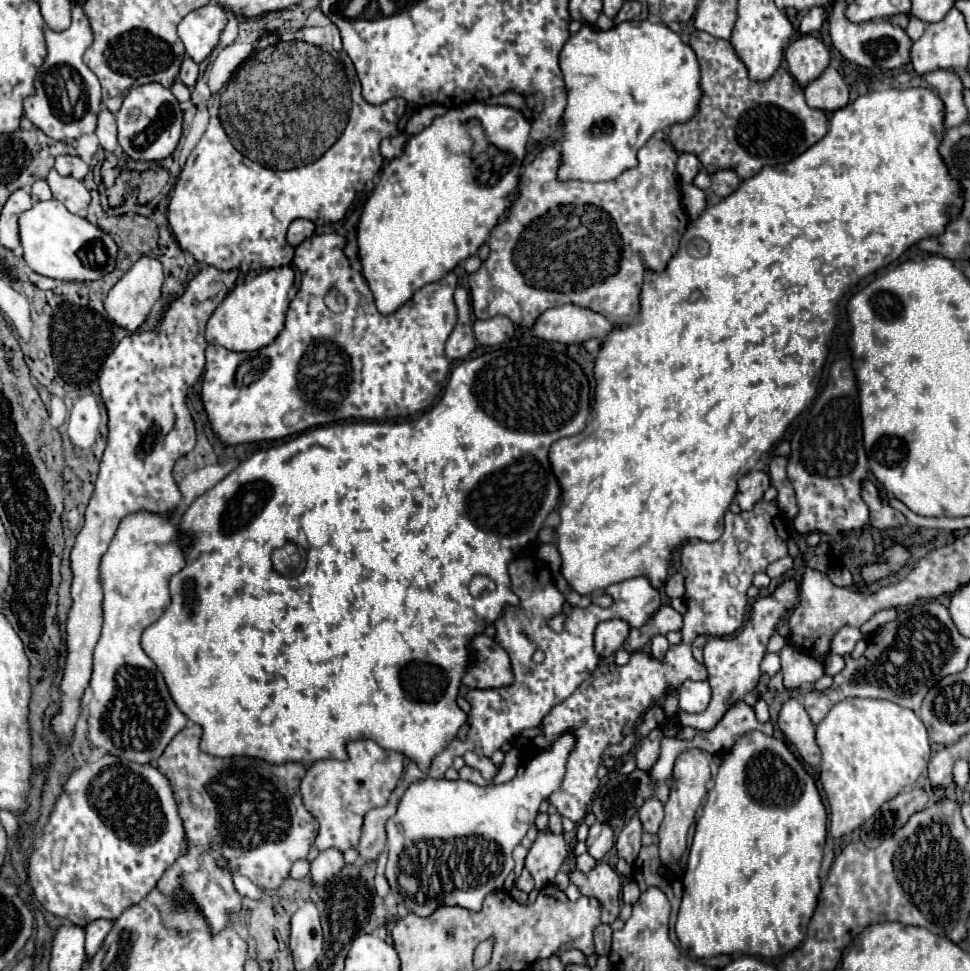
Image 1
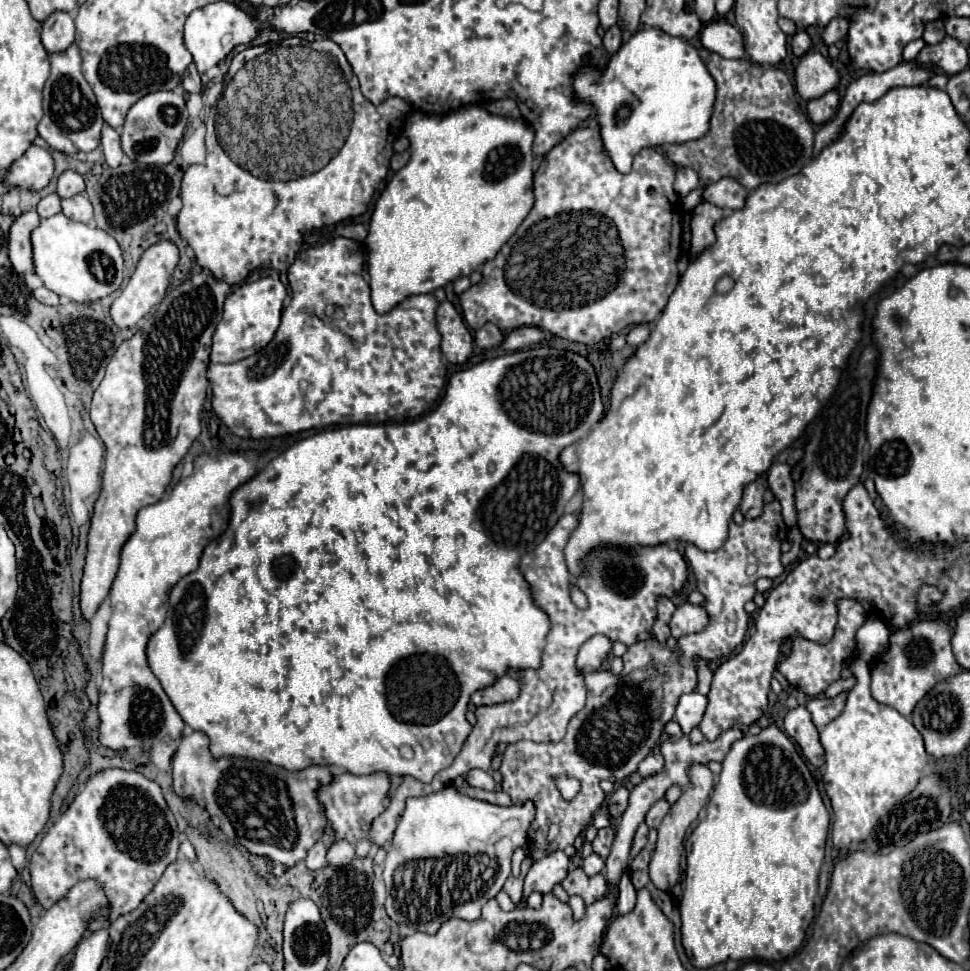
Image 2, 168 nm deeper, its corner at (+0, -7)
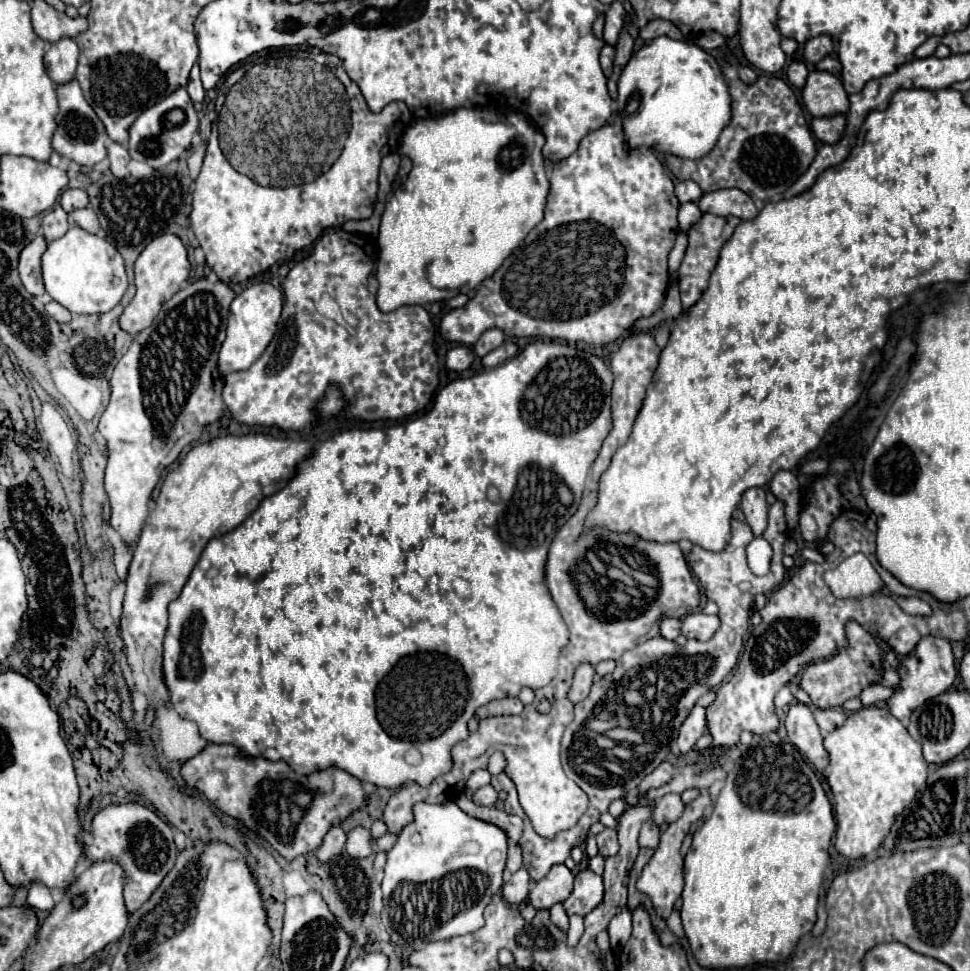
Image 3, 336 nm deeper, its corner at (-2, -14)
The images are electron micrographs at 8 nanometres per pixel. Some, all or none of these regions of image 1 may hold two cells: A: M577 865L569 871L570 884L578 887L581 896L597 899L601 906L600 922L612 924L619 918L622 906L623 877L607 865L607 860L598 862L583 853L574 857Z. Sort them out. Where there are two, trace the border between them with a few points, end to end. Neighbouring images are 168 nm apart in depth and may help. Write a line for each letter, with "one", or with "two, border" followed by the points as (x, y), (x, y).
A: two, border (598, 862), (586, 872), (574, 868)

